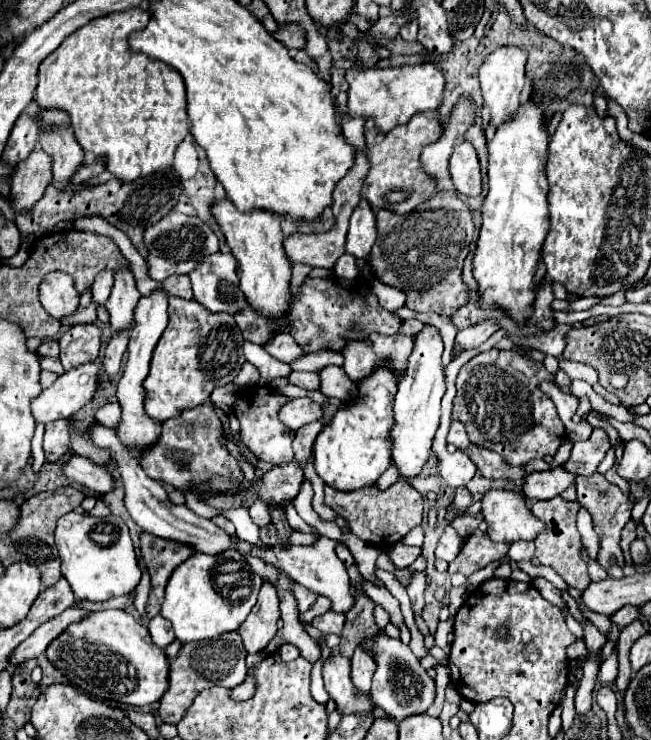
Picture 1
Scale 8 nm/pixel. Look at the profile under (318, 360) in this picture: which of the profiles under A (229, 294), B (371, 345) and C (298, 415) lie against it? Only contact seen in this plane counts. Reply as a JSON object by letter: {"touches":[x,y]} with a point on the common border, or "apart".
{"A":"apart","B":{"touches":[343,358]},"C":"apart"}

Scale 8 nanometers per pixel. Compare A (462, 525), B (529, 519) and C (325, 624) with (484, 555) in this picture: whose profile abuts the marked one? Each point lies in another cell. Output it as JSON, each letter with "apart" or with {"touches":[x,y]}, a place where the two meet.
{"A":{"touches":[470,533]},"B":{"touches":[496,541]},"C":"apart"}

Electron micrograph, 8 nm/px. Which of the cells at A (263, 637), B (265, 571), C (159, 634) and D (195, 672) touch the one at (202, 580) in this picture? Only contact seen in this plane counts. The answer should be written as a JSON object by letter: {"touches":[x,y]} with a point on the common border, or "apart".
{"A":{"touches":[252,607]},"B":{"touches":[252,568]},"C":{"touches":[170,624]},"D":{"touches":[210,637]}}

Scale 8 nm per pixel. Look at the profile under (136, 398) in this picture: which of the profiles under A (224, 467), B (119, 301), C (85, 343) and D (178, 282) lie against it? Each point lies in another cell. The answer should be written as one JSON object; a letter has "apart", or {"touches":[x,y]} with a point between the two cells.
{"A":{"touches":[156,436]},"B":{"touches":[132,314]},"C":"apart","D":{"touches":[164,289]}}

